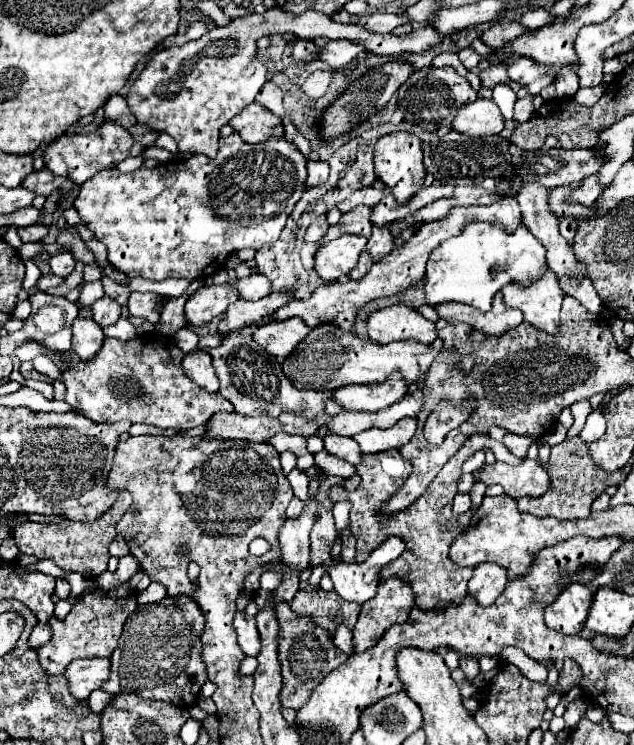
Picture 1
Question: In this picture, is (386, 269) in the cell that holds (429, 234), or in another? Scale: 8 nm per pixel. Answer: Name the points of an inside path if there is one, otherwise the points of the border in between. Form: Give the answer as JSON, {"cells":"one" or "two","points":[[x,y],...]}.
{"cells":"one","points":[[412,253]]}

